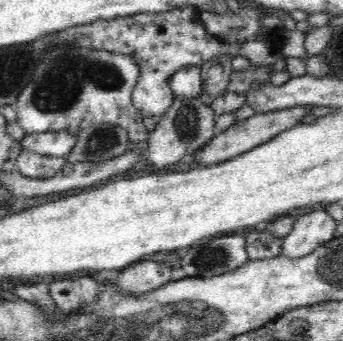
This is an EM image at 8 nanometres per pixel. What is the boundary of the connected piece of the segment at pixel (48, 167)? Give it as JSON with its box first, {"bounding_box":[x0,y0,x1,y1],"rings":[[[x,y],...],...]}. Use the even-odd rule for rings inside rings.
{"bounding_box":[16,148,69,179],"rings":[[[22,148],[16,161],[16,168],[23,176],[46,179],[52,177],[59,169],[64,168],[67,163],[69,161],[65,159],[65,156],[43,156]]]}

